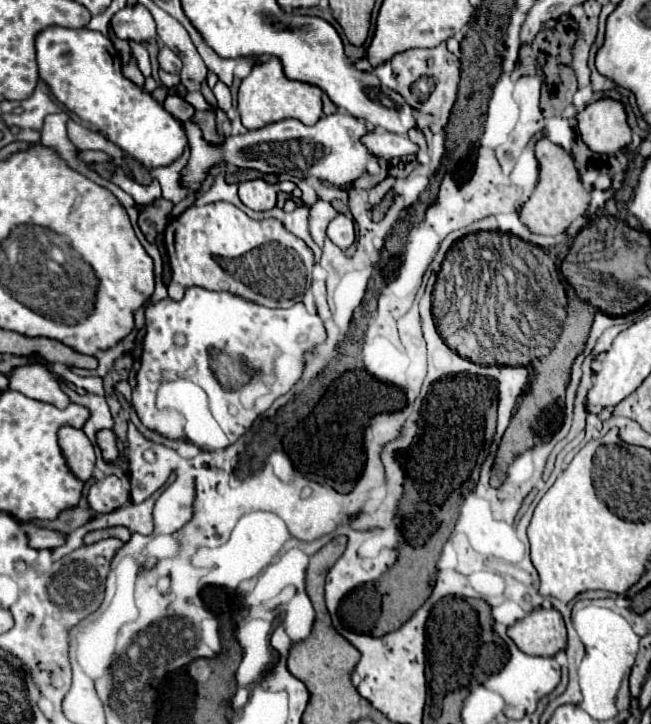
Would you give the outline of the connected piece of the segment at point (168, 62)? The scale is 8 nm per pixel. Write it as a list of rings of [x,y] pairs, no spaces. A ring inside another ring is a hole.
[[[163,47],[163,49],[159,51],[159,65],[161,65],[161,69],[167,71],[167,73],[179,73],[181,67],[183,67],[179,55],[175,55],[175,51],[169,49],[169,47]]]

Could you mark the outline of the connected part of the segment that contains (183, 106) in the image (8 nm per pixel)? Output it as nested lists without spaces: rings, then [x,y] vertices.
[[[169,95],[169,97],[165,99],[163,107],[165,107],[177,121],[181,121],[181,123],[185,123],[185,121],[195,113],[195,109],[193,109],[183,97],[179,97],[179,95]]]

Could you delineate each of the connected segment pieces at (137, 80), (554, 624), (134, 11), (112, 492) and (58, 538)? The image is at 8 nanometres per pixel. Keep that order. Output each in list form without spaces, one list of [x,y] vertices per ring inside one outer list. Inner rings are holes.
[[[133,59],[129,61],[129,65],[123,67],[123,75],[125,75],[129,81],[133,81],[137,87],[143,87],[143,81],[145,81],[145,79],[143,79],[141,71],[135,67],[135,61],[133,61]]]
[[[541,609],[529,613],[507,629],[507,635],[527,655],[553,657],[567,647],[567,629],[557,609]]]
[[[143,5],[131,7],[131,15],[127,15],[127,7],[117,11],[111,19],[111,27],[119,39],[127,39],[127,41],[147,43],[149,39],[157,37],[155,21]]]
[[[107,477],[91,485],[87,493],[87,503],[93,513],[111,513],[129,501],[129,481],[127,477]]]
[[[31,529],[29,531],[29,545],[33,549],[57,549],[65,543],[65,535],[55,529]]]

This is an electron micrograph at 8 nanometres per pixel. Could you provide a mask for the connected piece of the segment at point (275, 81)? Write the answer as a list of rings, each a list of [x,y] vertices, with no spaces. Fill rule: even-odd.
[[[265,57],[259,63],[255,63],[251,73],[241,81],[237,109],[243,127],[247,129],[259,129],[267,123],[275,123],[289,117],[299,119],[305,125],[315,125],[321,117],[321,93],[323,91],[317,85],[287,79],[281,61],[277,57]]]

